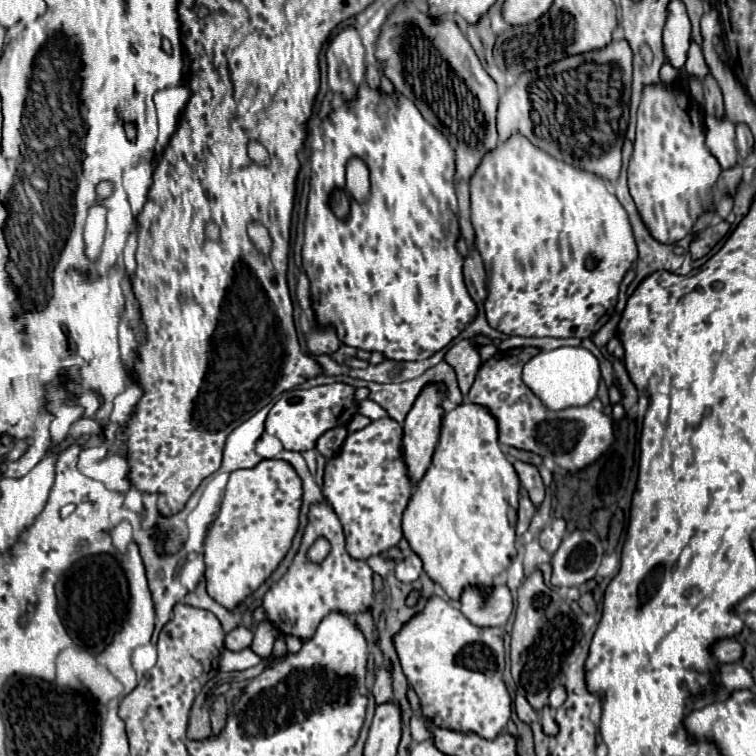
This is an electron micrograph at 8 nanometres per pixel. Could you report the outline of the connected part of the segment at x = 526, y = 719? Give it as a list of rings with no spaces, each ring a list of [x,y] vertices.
[[[523,695],[515,697],[515,713],[523,723],[533,723],[537,719],[537,711],[527,703],[527,699]]]

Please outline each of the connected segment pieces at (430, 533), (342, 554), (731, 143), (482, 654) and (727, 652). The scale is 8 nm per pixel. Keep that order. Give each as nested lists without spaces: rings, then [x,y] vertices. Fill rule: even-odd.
[[[463,403],[443,417],[441,439],[435,449],[431,467],[417,483],[415,493],[403,511],[403,535],[411,549],[423,561],[425,573],[443,587],[449,599],[459,601],[467,587],[489,591],[493,579],[503,573],[515,559],[515,523],[519,504],[520,482],[513,465],[507,461],[497,443],[497,423],[485,407]]]
[[[327,503],[313,505],[309,511],[309,525],[303,533],[299,553],[295,555],[289,571],[265,593],[263,609],[267,619],[283,633],[307,641],[313,637],[319,621],[331,611],[345,615],[357,615],[371,607],[373,603],[373,571],[365,561],[349,557],[345,549],[343,527],[335,511]],[[317,537],[327,537],[331,543],[331,553],[321,561],[313,563],[307,559],[307,549],[315,543]]]
[[[705,115],[703,123],[707,131],[705,135],[707,149],[711,151],[711,155],[715,155],[721,169],[735,167],[739,159],[737,145],[735,145],[735,125],[727,117],[715,119],[711,115]]]
[[[433,595],[399,633],[393,635],[403,673],[421,699],[421,715],[433,727],[473,731],[495,739],[511,717],[511,697],[503,683],[505,647],[499,627],[477,627],[459,609]]]
[[[719,639],[719,643],[713,643],[711,653],[719,663],[735,663],[743,657],[743,647],[735,639]]]

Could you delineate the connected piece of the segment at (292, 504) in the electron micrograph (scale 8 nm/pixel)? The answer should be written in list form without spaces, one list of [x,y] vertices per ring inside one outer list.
[[[261,459],[251,469],[229,475],[223,501],[205,539],[207,593],[225,609],[235,609],[279,567],[299,529],[303,485],[291,463]]]

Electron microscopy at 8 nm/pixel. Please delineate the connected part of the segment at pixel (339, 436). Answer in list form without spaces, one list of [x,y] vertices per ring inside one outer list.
[[[333,427],[331,431],[325,431],[319,437],[319,443],[315,443],[315,449],[325,457],[333,457],[339,451],[341,443],[345,441],[345,437],[347,437],[347,429],[345,427]]]

